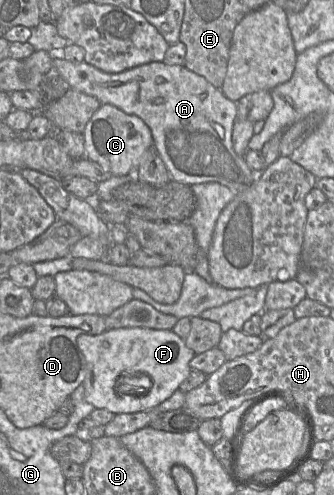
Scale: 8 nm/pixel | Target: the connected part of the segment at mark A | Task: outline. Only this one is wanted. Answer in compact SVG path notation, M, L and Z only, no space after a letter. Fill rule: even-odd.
M55 55L53 71L65 80L70 88L95 97L101 105L111 104L127 114L140 117L151 129L154 146L171 180L187 185L217 182L235 193L248 189L256 180L258 173L248 166L244 156L238 155L233 147L232 132L237 119L237 103L228 99L221 89L213 86L203 76L188 70L184 65L151 62L121 73L106 73L85 61L73 63L61 55Z

